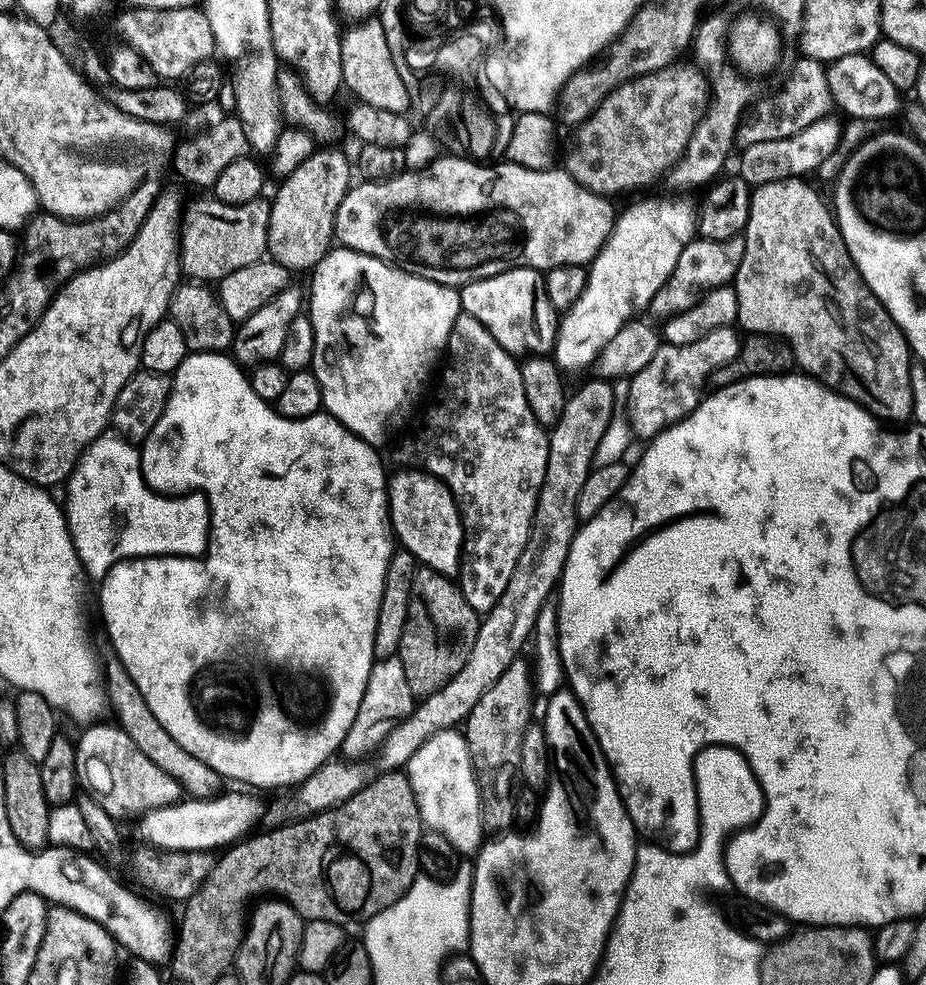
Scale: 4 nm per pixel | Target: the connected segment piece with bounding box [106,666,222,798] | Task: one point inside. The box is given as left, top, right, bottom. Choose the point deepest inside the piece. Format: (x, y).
(196, 779)

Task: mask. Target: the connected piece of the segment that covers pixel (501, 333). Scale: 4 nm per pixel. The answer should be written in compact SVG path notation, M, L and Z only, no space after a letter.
M511 268L490 278L475 280L459 289L460 306L467 315L478 318L486 330L511 356L533 358L551 353L556 347L558 313L544 285L545 273L539 268Z

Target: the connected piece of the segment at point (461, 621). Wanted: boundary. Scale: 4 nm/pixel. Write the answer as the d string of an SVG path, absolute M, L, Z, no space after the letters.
M417 567L410 610L400 639L399 658L413 697L423 698L445 688L466 666L480 633L481 613L466 602L459 583L432 568Z

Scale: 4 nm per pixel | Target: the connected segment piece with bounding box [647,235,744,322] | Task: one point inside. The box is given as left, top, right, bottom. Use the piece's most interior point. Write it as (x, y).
(704, 265)

